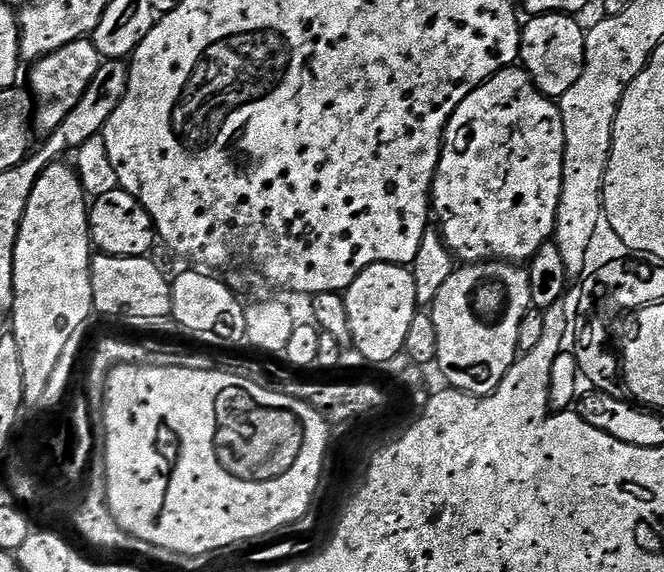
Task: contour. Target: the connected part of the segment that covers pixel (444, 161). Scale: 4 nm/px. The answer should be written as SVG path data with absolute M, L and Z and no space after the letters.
M513 66L504 68L498 74L494 74L478 90L474 90L454 110L454 114L448 120L444 131L444 148L440 152L440 161L436 177L432 183L432 206L435 223L438 231L444 238L444 244L452 252L457 261L470 264L479 264L482 260L507 260L509 262L528 262L548 241L553 239L558 218L558 206L562 198L562 178L564 177L564 127L562 126L562 114L560 105L553 97L544 96L534 86L530 74L523 67Z

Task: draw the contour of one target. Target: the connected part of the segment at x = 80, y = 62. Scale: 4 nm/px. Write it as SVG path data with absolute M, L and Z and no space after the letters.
M85 38L70 42L62 46L62 50L54 50L54 54L46 54L31 65L32 73L29 74L27 83L36 103L34 128L37 133L47 134L62 126L62 118L66 118L66 114L78 106L78 98L86 94L86 86L90 86L94 74L98 74L101 63L100 51L91 39Z

